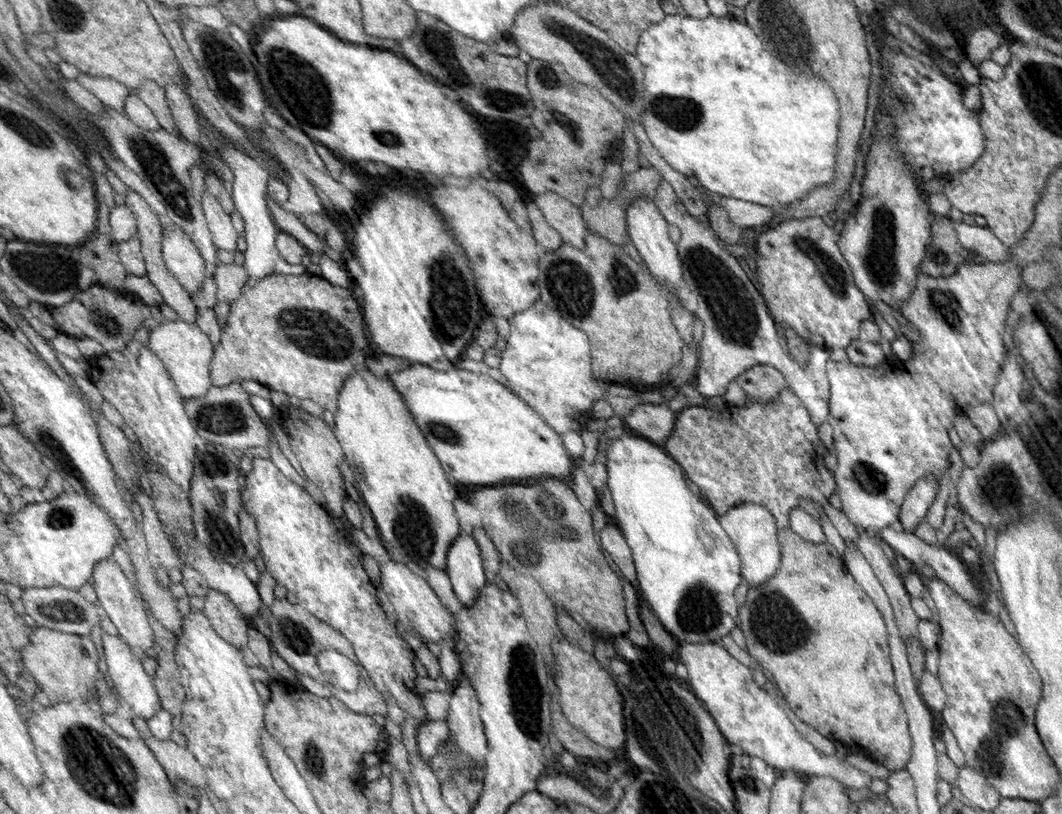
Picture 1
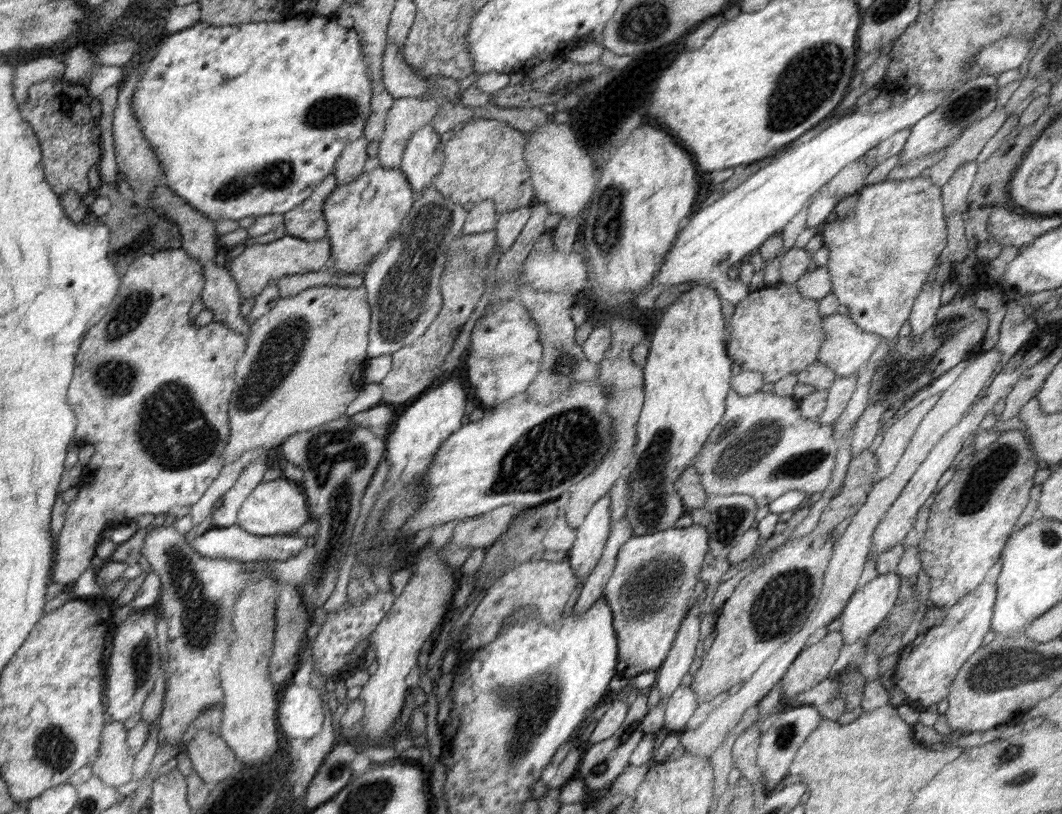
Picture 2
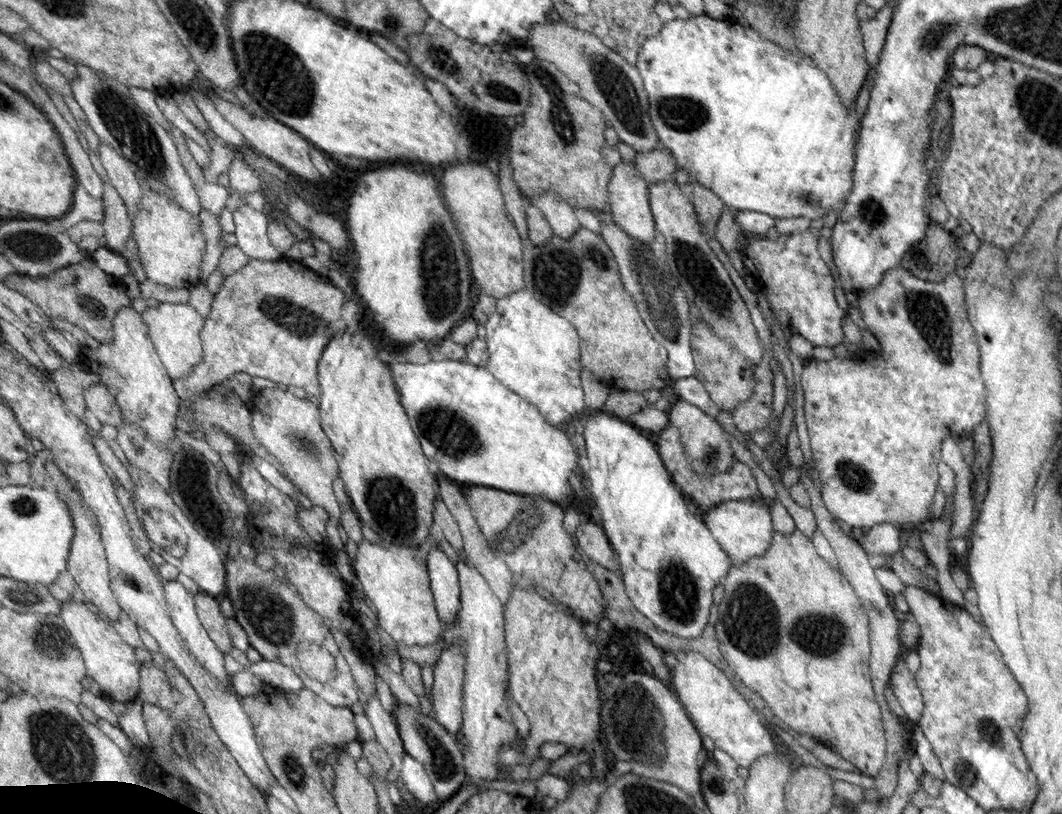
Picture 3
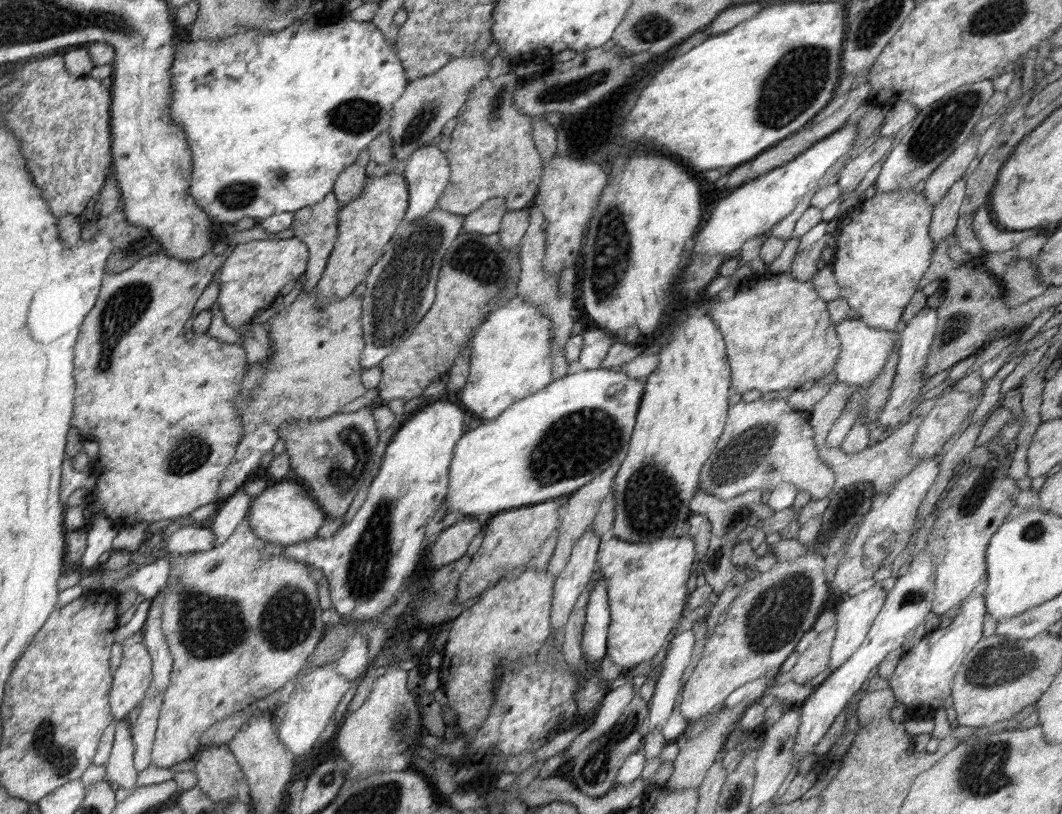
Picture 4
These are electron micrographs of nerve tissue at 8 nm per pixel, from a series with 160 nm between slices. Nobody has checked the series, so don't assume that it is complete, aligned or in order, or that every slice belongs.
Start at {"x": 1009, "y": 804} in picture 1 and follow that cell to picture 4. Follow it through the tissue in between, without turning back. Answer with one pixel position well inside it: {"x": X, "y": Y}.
{"x": 7, "y": 811}

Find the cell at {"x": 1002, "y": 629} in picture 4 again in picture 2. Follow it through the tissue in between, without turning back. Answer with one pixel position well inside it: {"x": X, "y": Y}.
{"x": 1048, "y": 626}

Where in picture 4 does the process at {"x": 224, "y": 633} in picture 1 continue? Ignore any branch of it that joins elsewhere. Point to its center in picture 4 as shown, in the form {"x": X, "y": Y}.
{"x": 814, "y": 659}

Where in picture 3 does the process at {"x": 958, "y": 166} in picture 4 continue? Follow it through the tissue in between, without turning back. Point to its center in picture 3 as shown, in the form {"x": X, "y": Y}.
{"x": 122, "y": 174}

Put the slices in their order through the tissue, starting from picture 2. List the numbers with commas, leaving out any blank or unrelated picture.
2, 4, 3, 1

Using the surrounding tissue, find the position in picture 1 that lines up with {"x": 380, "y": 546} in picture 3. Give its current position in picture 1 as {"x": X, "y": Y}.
{"x": 399, "y": 552}

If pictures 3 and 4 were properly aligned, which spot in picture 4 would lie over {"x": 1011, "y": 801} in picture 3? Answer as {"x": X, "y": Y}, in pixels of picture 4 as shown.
{"x": 22, "y": 790}

